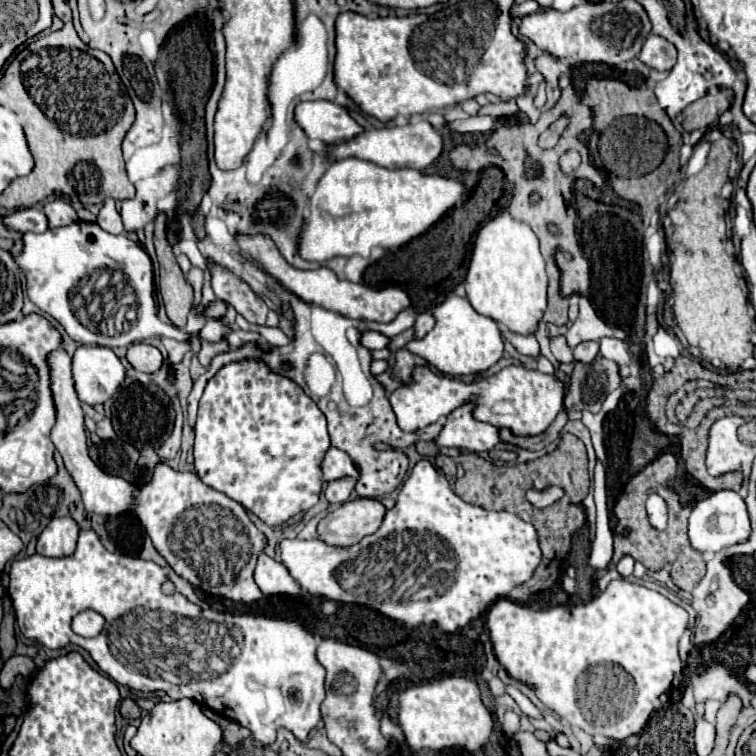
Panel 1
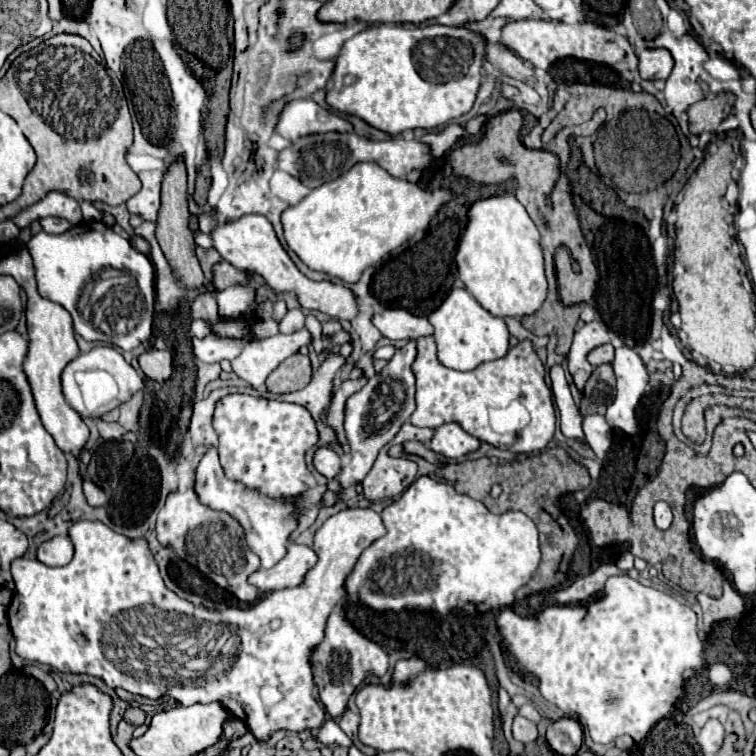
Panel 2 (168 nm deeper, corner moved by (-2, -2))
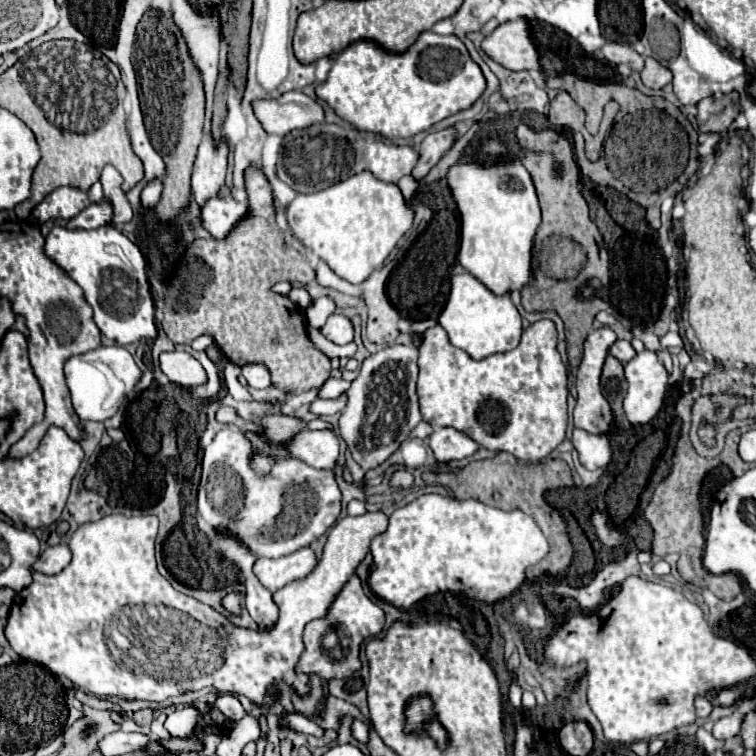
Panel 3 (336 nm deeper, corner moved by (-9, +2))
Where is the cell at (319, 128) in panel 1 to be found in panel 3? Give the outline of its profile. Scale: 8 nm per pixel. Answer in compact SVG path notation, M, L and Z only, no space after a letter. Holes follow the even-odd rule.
M298 90L286 92L274 100L258 100L254 102L254 112L264 130L278 136L324 122L324 108Z

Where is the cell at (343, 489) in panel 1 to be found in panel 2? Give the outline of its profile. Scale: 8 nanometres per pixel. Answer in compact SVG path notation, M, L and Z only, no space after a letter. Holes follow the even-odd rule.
M407 342L403 348L395 352L395 356L387 362L387 366L371 376L367 384L355 392L345 402L345 438L349 444L349 460L339 474L339 482L343 488L361 482L371 470L379 450L395 438L399 428L409 422L409 416L415 410L415 378L411 372L411 364L415 360L415 342Z

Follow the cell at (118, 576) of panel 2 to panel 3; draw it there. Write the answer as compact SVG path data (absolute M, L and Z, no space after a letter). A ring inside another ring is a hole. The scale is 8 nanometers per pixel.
M366 512L362 516L340 518L328 532L328 540L318 566L306 578L294 580L288 586L274 592L274 602L280 610L276 624L268 630L264 628L250 630L250 628L234 626L226 616L222 616L212 606L206 606L200 600L174 590L170 582L158 572L156 558L154 558L154 540L158 532L156 516L138 516L138 518L126 518L122 514L104 516L96 522L82 524L72 534L70 538L72 562L62 572L48 576L30 570L34 582L14 596L6 620L6 638L22 658L48 666L56 676L68 678L76 688L94 694L98 698L114 698L114 700L128 698L128 700L160 702L166 700L168 696L178 696L190 690L202 690L210 686L220 692L246 696L254 706L268 710L276 704L280 696L278 690L274 688L276 682L290 686L292 692L298 696L306 696L310 692L310 678L302 672L296 672L296 664L300 660L300 654L304 652L302 630L310 620L328 616L332 602L336 600L344 584L356 574L358 566L366 558L372 538L384 534L386 528L388 528L388 516L384 512ZM126 604L154 604L154 606L174 608L178 610L178 624L170 628L170 620L162 620L162 616L158 616L162 608L126 606Z

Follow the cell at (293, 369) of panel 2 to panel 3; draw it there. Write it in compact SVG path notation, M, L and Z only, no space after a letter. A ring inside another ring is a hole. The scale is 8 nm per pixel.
M248 168L246 172L246 192L250 200L250 216L234 228L226 240L196 240L186 248L186 258L180 260L176 268L176 288L170 288L170 282L164 286L164 330L174 344L190 344L200 334L210 334L218 348L228 360L242 366L248 362L262 362L272 374L272 384L288 394L302 394L324 384L330 376L330 358L316 350L308 336L304 334L302 310L288 300L286 296L270 292L270 286L288 280L288 282L308 282L314 278L314 268L304 260L298 248L284 240L284 230L276 226L272 190L268 178L262 170Z

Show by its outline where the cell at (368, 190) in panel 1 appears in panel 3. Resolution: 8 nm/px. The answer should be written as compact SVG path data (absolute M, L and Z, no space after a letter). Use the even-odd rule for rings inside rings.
M364 170L344 182L314 194L298 194L288 204L288 224L296 238L322 258L340 278L360 284L380 268L392 248L414 224L414 206L408 204L396 184L378 180Z

